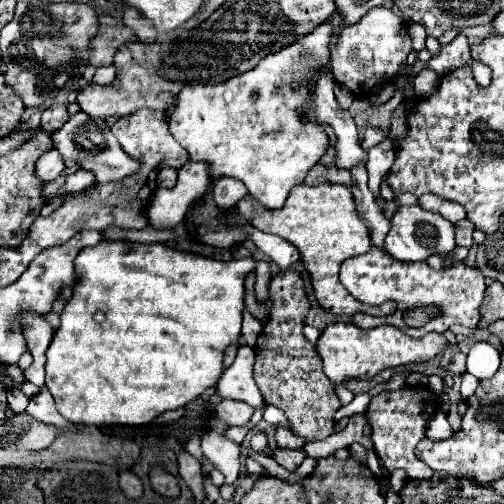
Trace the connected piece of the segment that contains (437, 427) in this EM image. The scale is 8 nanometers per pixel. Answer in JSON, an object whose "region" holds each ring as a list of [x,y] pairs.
{"region":[[[437,412],[437,416],[427,426],[427,438],[431,438],[431,440],[451,438],[451,432],[453,432],[453,428],[449,426],[449,422],[445,418],[445,412]]]}

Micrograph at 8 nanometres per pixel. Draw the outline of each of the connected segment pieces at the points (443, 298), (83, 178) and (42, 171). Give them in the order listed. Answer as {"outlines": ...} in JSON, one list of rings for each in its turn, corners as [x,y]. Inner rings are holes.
{"outlines":[[[[371,246],[371,250],[367,254],[349,258],[341,264],[341,284],[351,292],[353,298],[357,298],[359,302],[365,304],[383,304],[387,300],[397,302],[397,310],[389,316],[381,316],[381,318],[365,318],[365,314],[355,314],[353,316],[353,324],[359,328],[375,328],[381,324],[391,324],[401,328],[407,336],[413,338],[421,338],[427,332],[445,332],[449,330],[453,324],[461,324],[467,328],[475,328],[481,320],[479,316],[479,308],[483,304],[483,296],[485,296],[485,276],[479,272],[479,268],[471,268],[459,260],[455,260],[451,266],[445,266],[441,270],[431,268],[427,262],[415,262],[415,264],[401,264],[399,260],[395,260],[393,256],[387,256],[383,250]],[[415,306],[439,306],[441,316],[427,322],[421,328],[409,328],[403,322],[403,312]]],[[[79,168],[77,172],[67,176],[67,184],[59,190],[59,194],[69,194],[69,192],[83,192],[87,190],[91,184],[95,184],[95,176],[83,168]]],[[[55,150],[45,152],[45,154],[37,160],[37,166],[35,166],[35,174],[37,174],[43,182],[53,182],[55,178],[59,178],[59,174],[61,174],[63,170],[65,170],[63,158],[61,158],[59,152],[55,152]]]]}

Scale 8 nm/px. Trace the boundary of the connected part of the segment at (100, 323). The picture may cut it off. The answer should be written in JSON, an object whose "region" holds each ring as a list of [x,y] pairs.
{"region":[[[99,242],[93,248],[83,248],[75,258],[75,284],[73,284],[73,298],[65,304],[61,312],[61,324],[55,330],[53,342],[47,348],[47,364],[45,364],[45,386],[55,398],[57,410],[71,420],[73,424],[95,424],[95,426],[141,426],[149,424],[155,416],[165,410],[177,410],[185,404],[199,398],[209,386],[215,386],[223,374],[223,360],[227,348],[241,338],[241,322],[243,322],[243,308],[245,308],[245,278],[257,266],[255,258],[237,258],[229,262],[221,262],[215,258],[183,252],[171,248],[167,244],[141,244],[141,242]]]}

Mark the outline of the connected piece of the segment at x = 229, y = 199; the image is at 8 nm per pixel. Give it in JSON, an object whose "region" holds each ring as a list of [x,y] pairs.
{"region":[[[225,176],[225,178],[213,180],[213,190],[211,192],[215,196],[215,204],[229,210],[247,194],[247,188],[239,180],[233,180],[233,178]]]}

